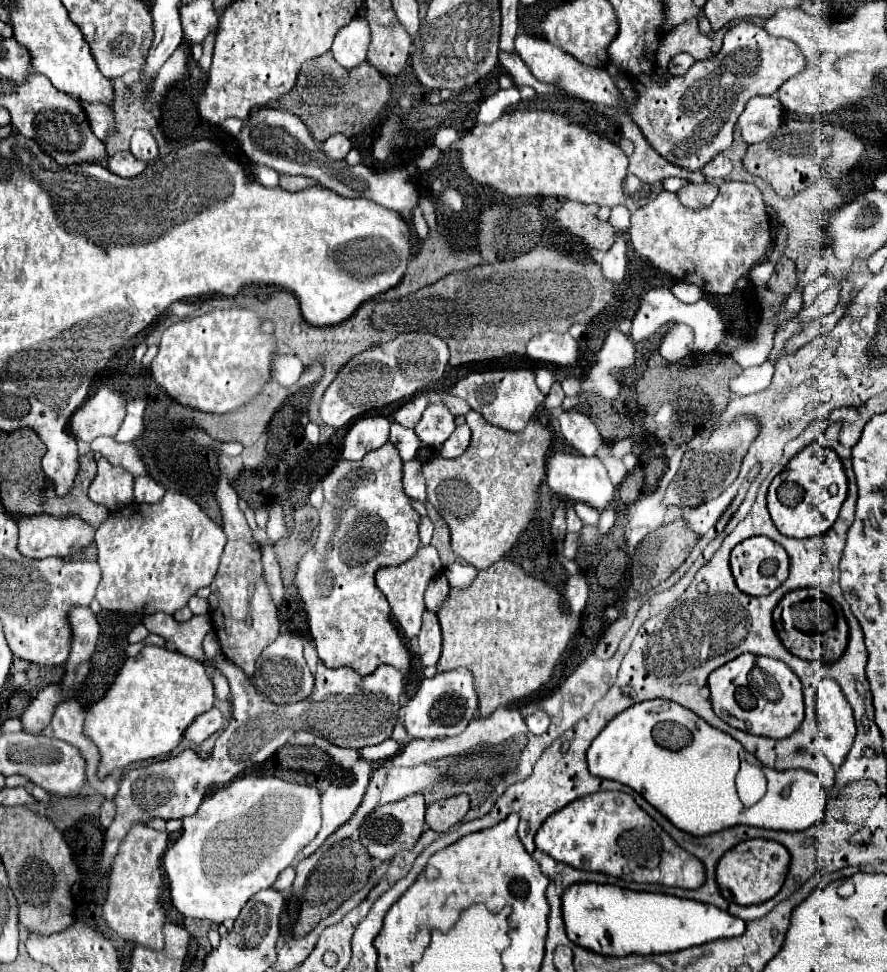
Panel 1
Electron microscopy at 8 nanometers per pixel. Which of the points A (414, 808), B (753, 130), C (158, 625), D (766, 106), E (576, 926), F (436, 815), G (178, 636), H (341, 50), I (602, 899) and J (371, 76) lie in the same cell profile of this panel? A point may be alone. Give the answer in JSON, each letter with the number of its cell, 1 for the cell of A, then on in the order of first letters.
{"A":1,"B":2,"C":3,"D":2,"E":4,"F":5,"G":3,"H":6,"I":4,"J":7}

